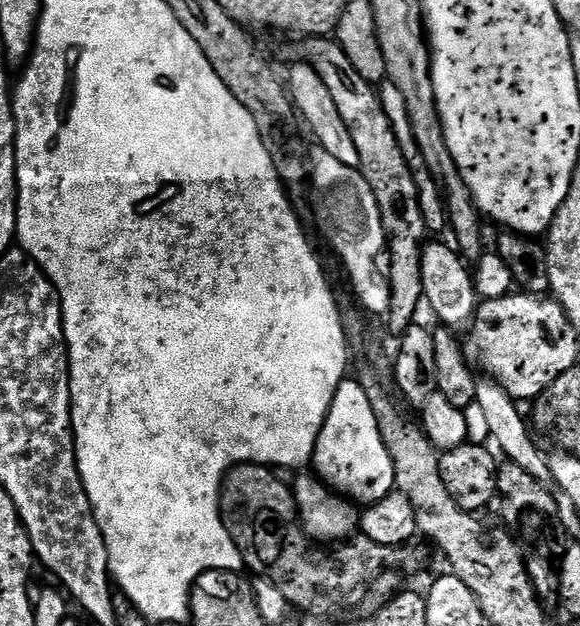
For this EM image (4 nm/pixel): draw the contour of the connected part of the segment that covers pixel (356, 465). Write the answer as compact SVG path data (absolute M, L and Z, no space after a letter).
M345 378L338 386L310 464L316 467L313 468L315 475L333 492L360 506L378 502L395 489L394 462L390 462L390 454L386 454L382 434L378 434L370 398L366 398L366 390L362 390L356 379Z

